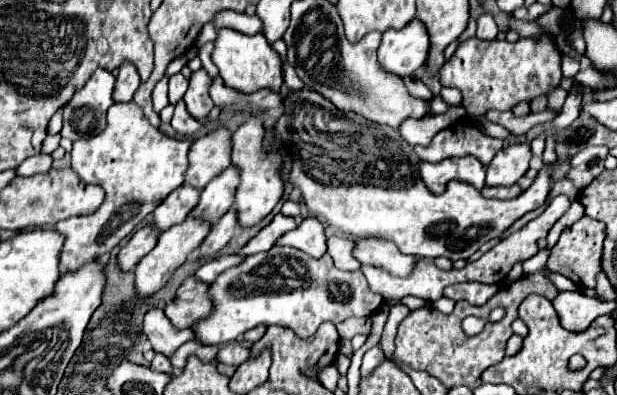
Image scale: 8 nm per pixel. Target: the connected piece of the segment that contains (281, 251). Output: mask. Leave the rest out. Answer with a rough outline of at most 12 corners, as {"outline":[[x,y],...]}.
{"outline":[[290,246],[246,256],[210,284],[206,346],[258,324],[308,338],[372,316],[384,296]]}

